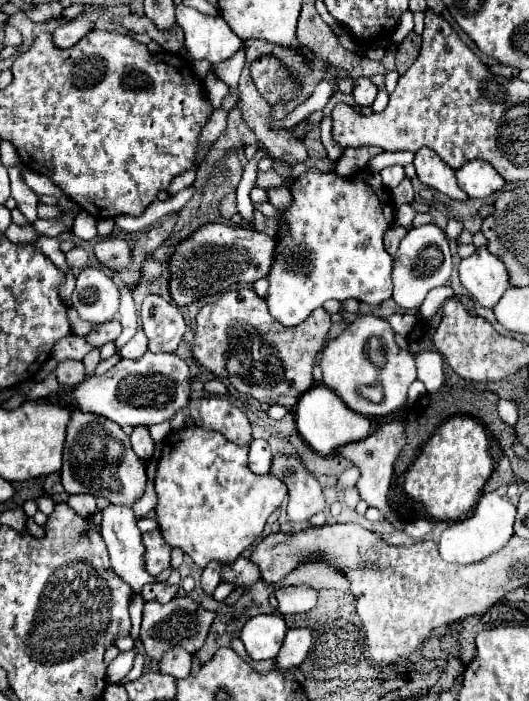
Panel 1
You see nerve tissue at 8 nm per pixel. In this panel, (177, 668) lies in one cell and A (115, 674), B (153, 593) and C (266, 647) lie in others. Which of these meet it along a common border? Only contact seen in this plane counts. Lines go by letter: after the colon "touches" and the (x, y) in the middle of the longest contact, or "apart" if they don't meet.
A: apart
B: apart
C: apart

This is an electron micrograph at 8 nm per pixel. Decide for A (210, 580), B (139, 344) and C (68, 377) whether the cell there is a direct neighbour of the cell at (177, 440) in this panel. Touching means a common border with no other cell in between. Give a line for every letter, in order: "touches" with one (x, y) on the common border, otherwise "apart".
A: touches (212, 561)
B: apart
C: apart

